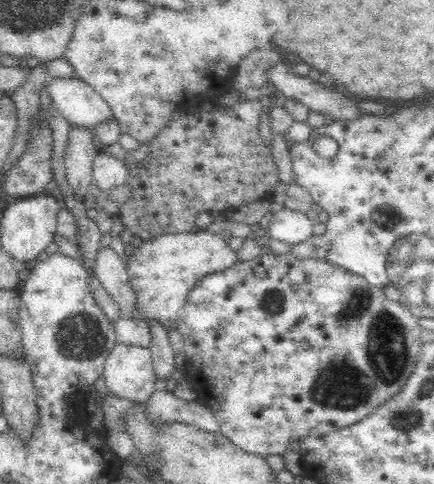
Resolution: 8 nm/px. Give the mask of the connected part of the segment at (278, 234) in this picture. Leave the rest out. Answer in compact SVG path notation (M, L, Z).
M284 204L281 210L272 215L271 224L267 228L267 236L286 244L295 245L304 242L312 235L313 222L307 213L292 210Z

